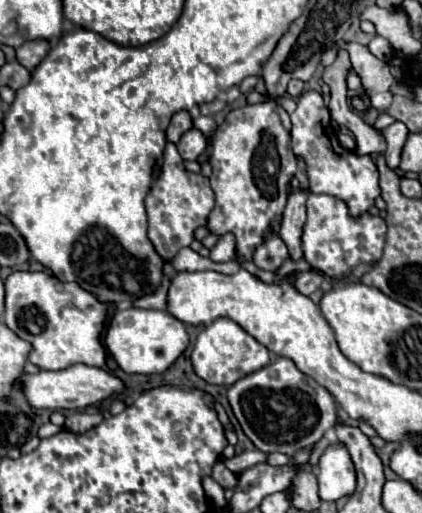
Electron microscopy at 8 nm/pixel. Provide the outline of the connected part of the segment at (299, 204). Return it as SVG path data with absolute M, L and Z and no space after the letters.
M298 188L288 196L284 214L282 214L282 226L280 226L280 234L282 240L286 242L292 260L300 260L302 258L302 250L300 250L300 232L302 226L306 222L306 198L308 198L308 190Z

